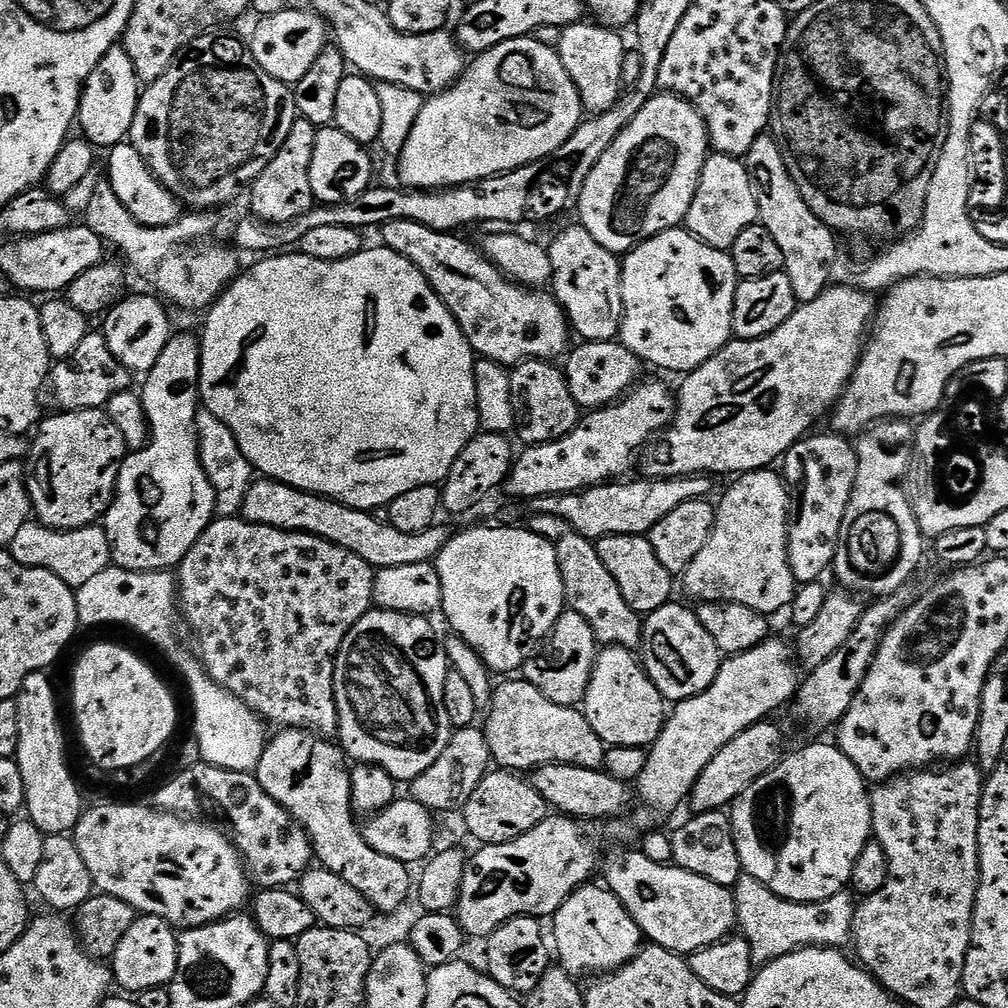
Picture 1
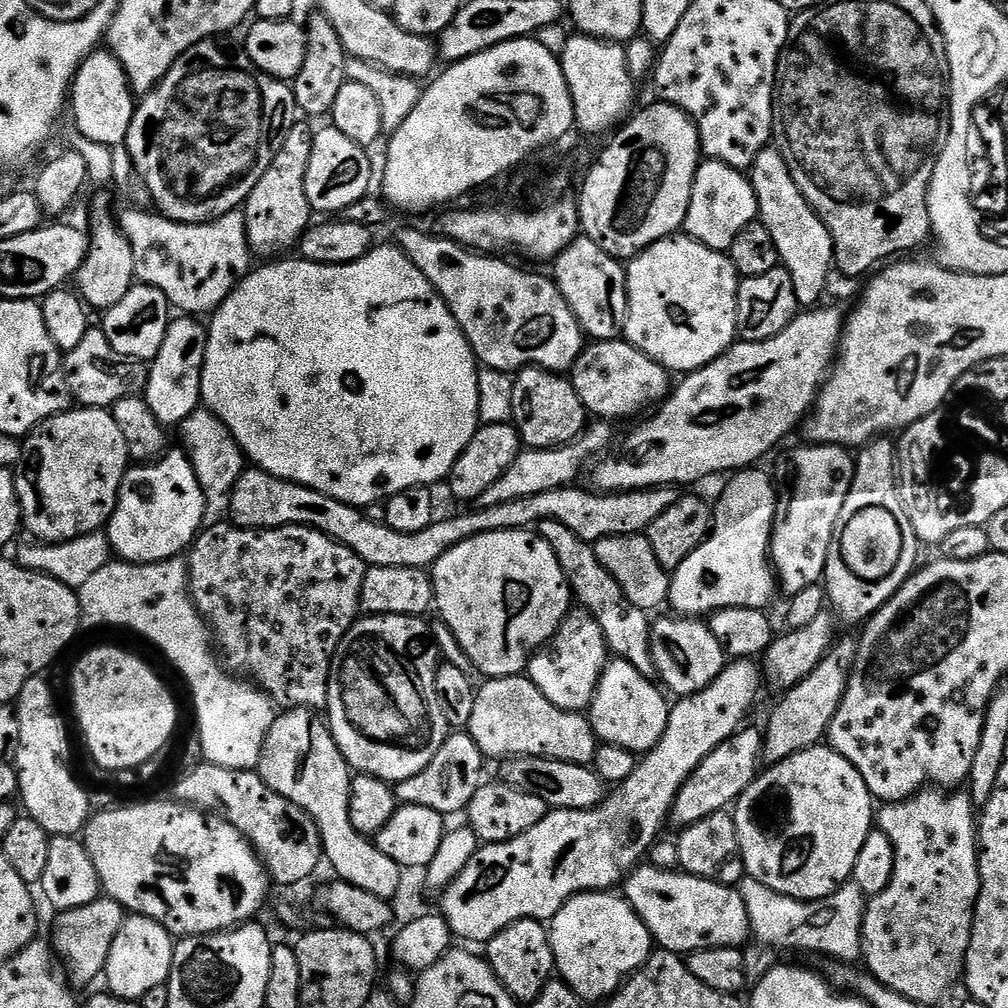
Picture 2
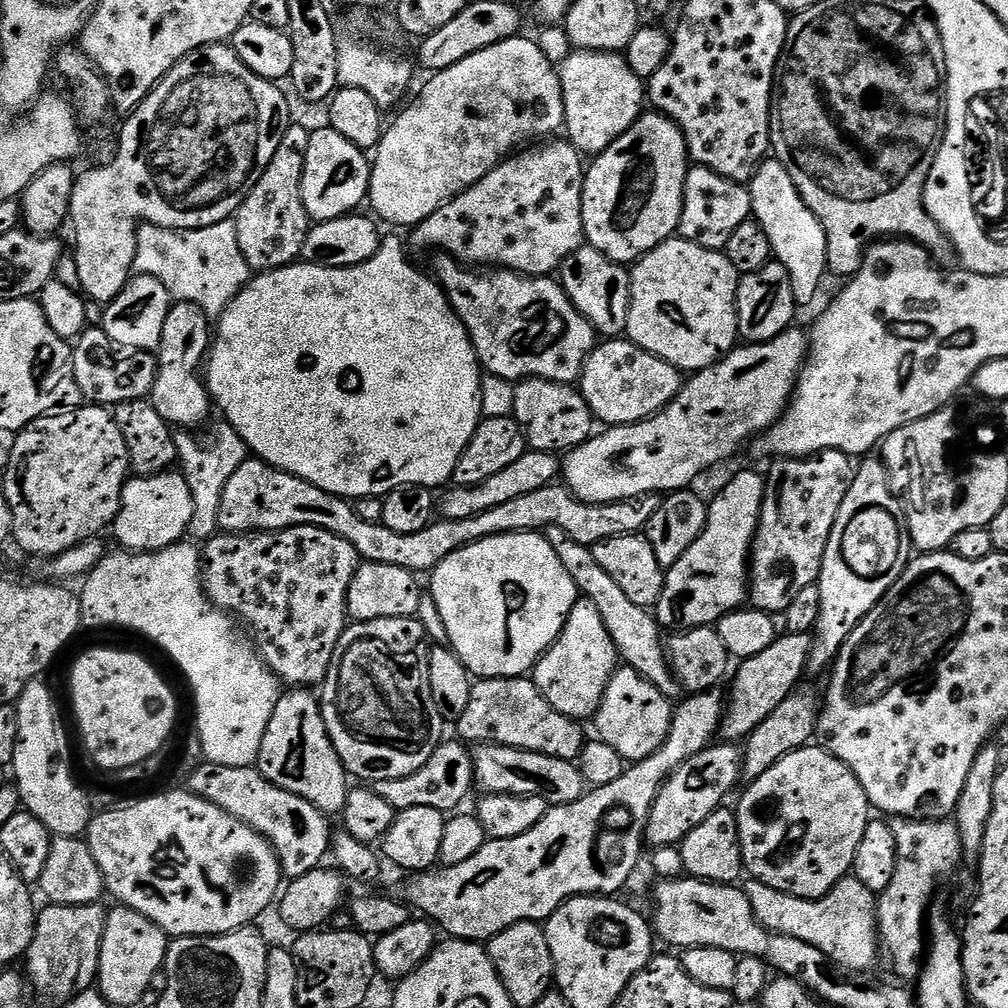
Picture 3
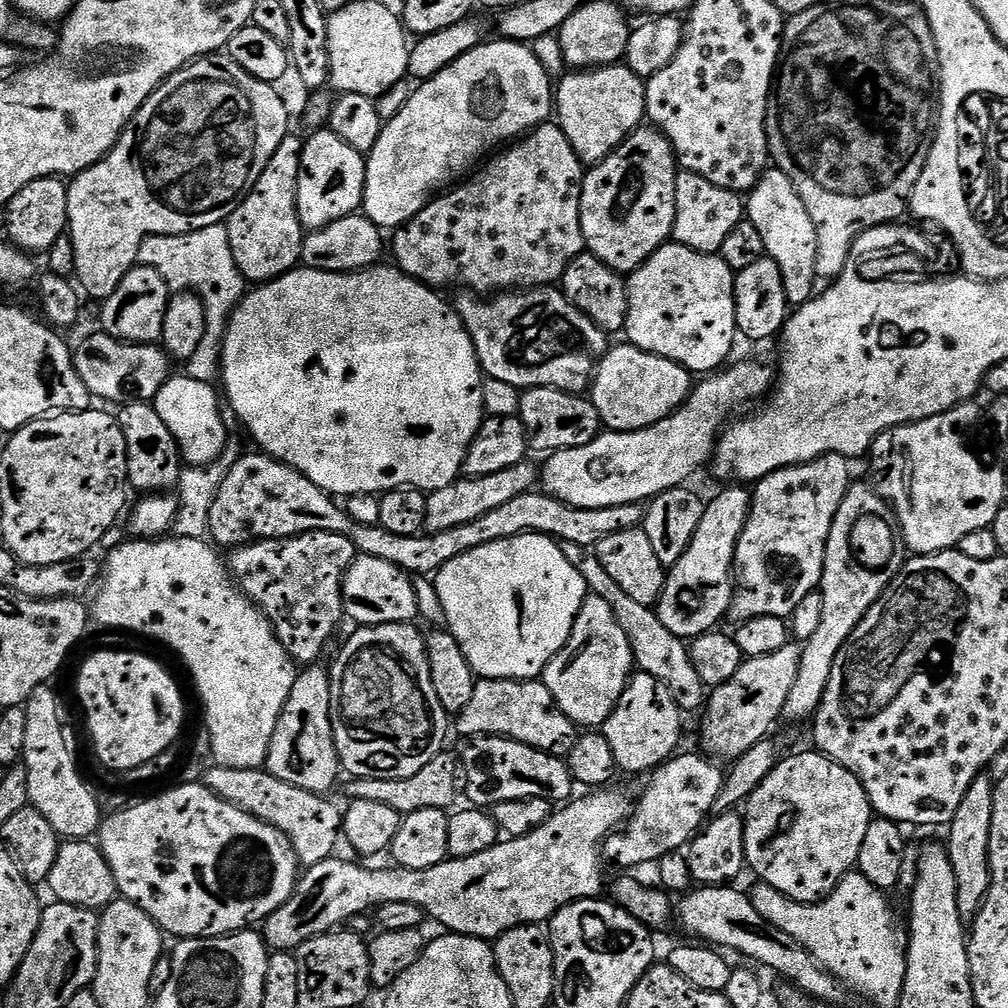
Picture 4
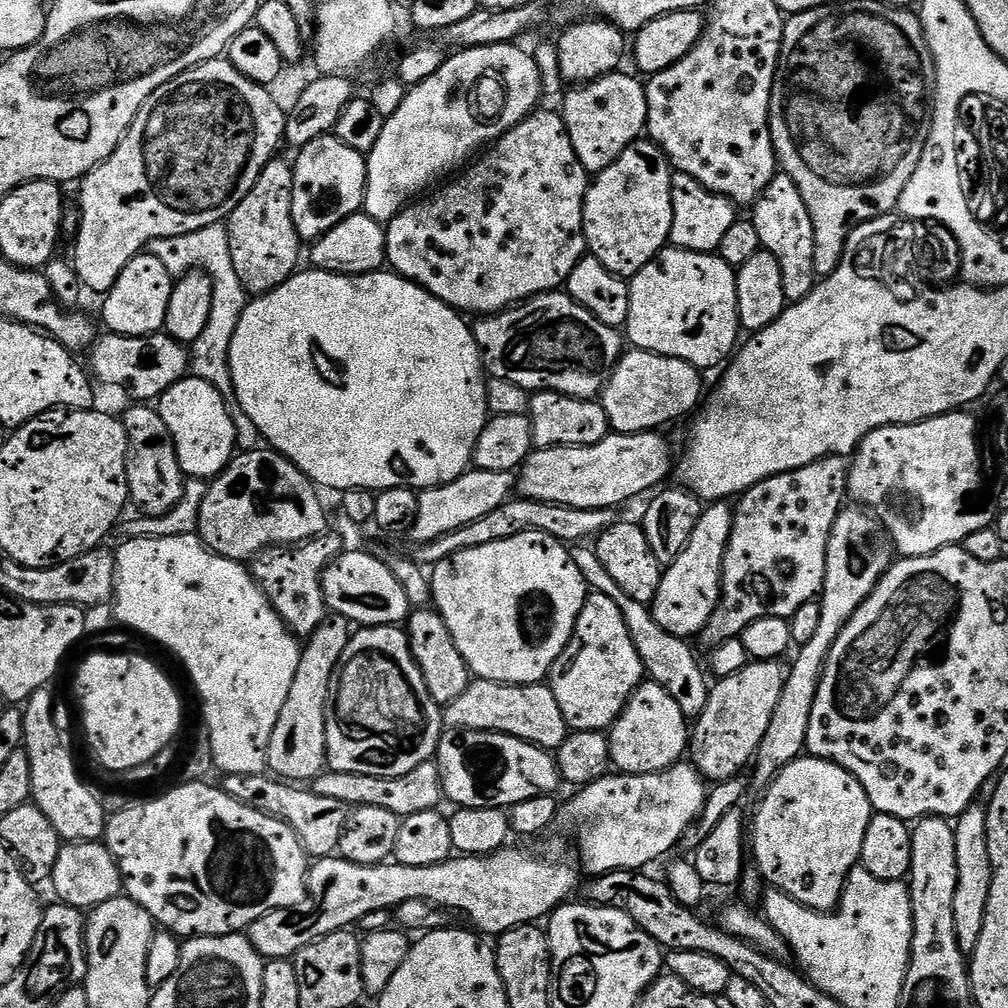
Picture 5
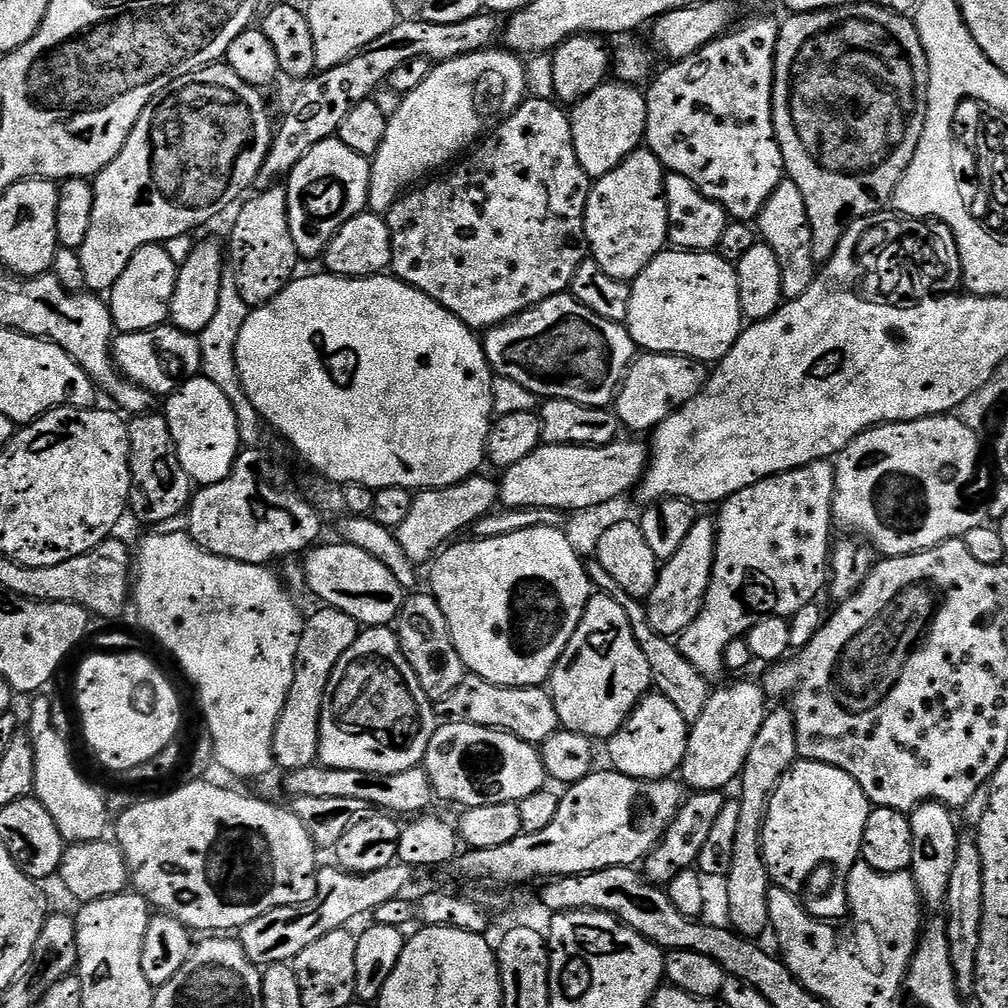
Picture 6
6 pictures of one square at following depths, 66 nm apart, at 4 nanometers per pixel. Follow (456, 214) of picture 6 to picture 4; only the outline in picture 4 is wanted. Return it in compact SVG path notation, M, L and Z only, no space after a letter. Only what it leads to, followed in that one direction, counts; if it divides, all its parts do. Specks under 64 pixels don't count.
M556 122L532 129L500 154L497 160L489 159L472 174L477 176L469 175L451 190L437 195L418 215L410 218L410 222L395 229L393 236L396 237L390 240L390 252L396 255L395 267L430 288L445 290L453 284L456 290L473 294L543 288L555 285L563 277L566 266L570 266L570 262L581 256L586 248L580 221L585 165L578 154L574 154L570 138L566 138Z

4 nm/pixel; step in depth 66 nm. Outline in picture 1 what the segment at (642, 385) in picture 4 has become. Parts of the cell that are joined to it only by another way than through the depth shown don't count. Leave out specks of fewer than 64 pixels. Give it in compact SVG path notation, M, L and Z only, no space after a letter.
M590 340L577 345L576 349L573 347L567 353L568 365L563 365L562 371L568 379L570 394L574 394L574 402L579 404L581 409L607 408L637 383L636 375L639 374L640 368L642 369L642 364L626 345L616 340Z

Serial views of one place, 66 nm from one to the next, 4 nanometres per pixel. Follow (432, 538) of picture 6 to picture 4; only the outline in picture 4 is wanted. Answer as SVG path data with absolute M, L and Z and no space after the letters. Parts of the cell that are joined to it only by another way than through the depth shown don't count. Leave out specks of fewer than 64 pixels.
M531 462L515 464L510 470L498 470L498 474L486 474L471 478L457 479L455 484L428 496L426 506L425 529L429 533L450 530L454 526L462 526L466 522L474 522L474 518L482 518L490 510L498 510L510 498L518 498L518 494L533 491L538 484L538 468Z

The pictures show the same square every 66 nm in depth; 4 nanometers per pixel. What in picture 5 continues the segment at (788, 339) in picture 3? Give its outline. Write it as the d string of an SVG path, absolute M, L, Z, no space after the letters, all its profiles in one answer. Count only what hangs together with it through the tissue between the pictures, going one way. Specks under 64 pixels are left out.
M659 431L609 434L594 446L536 448L518 472L515 491L523 499L571 508L619 509L619 504L659 489L672 468L672 448Z

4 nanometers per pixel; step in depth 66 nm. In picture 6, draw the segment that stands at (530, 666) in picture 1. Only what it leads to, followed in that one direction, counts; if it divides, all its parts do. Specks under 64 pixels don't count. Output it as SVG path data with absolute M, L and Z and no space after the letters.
M593 594L578 622L578 630L574 630L566 650L552 667L550 695L558 710L561 729L582 734L596 742L607 741L608 737L613 736L627 722L632 711L640 705L641 698L649 695L652 687L650 662L646 662L642 646L634 638L634 630L630 626L630 618L626 618L626 610L618 606L615 595Z

